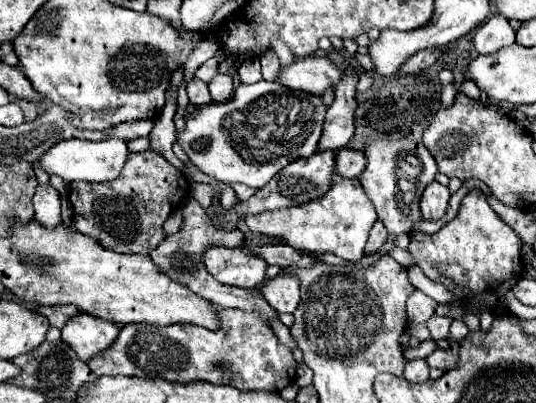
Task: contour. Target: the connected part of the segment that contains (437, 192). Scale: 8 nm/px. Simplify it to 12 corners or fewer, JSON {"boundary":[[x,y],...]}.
{"boundary":[[431,182],[421,198],[425,220],[441,220],[449,188]]}

